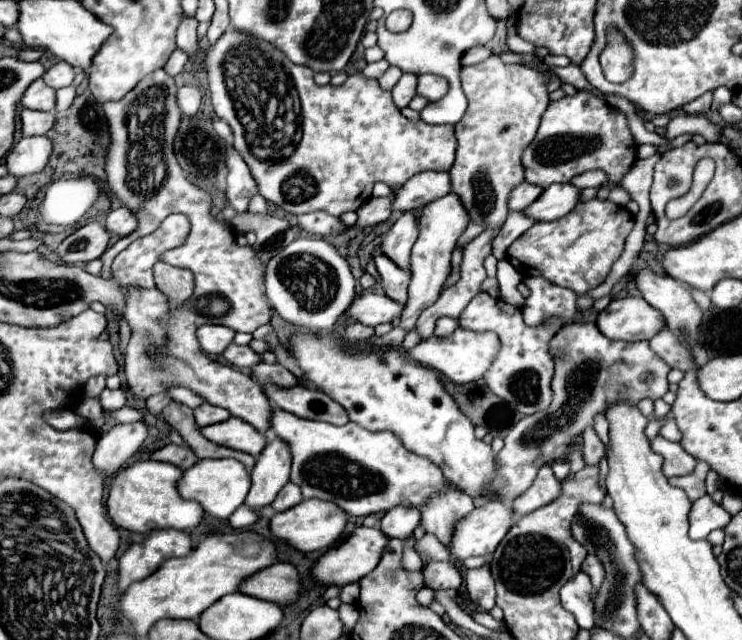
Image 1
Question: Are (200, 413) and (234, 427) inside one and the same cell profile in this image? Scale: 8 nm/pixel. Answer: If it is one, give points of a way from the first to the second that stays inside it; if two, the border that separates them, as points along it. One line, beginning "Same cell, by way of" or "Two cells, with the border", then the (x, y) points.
Two cells, with the border (202, 427), (211, 426), (211, 424), (219, 424), (219, 422), (225, 422), (225, 420), (229, 420), (229, 418), (232, 417)

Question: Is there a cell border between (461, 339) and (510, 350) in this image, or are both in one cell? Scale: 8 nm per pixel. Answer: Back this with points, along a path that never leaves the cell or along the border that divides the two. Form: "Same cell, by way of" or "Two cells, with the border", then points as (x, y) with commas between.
Two cells, with the border (460, 327), (477, 332), (491, 331), (497, 333), (500, 338), (501, 349), (498, 351), (493, 365), (486, 371), (482, 379)

